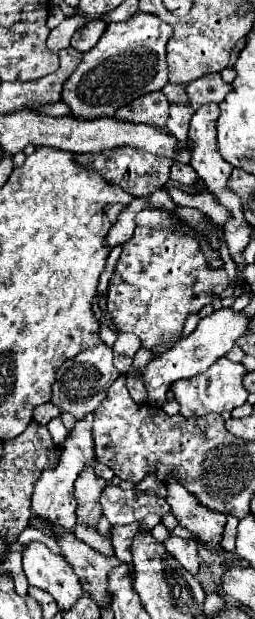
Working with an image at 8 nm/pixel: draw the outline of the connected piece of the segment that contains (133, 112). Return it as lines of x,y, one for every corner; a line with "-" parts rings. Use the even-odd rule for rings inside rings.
163,92
145,94
141,98
133,100
131,104
123,106
121,110
117,110
117,114
113,118
163,128
169,118
169,102

